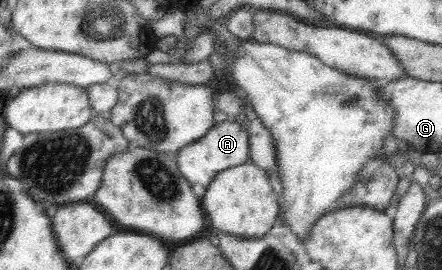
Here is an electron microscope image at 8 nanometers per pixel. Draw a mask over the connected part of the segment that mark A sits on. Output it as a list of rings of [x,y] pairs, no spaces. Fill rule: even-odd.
[[[233,120],[214,125],[199,141],[182,148],[176,154],[177,166],[182,177],[190,183],[192,192],[200,198],[210,186],[217,173],[250,161],[249,136],[245,129]]]

